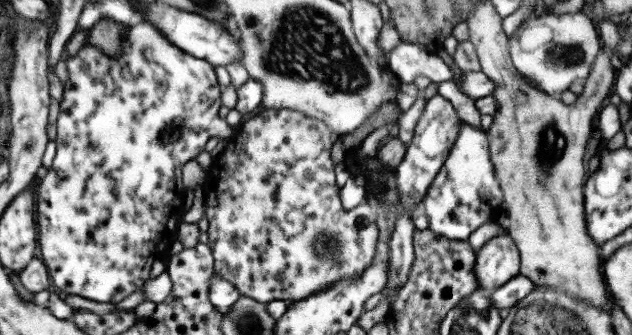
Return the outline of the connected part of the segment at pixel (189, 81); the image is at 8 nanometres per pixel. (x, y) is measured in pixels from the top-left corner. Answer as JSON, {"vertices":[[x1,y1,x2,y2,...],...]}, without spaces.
{"vertices":[[140,18,122,31,122,49,116,57,109,57,107,53,103,53,100,49,97,49,95,45,84,44,81,46,80,51,76,55,71,56,67,60,66,66,69,73,69,82,64,85,63,98,60,102,60,114,57,120,57,136,54,140,56,143,56,154,52,165,49,167,49,172,47,172,42,179,38,179,37,182,37,197,36,197,36,220,39,224,38,234,39,234,39,249,37,250,38,256,44,261,47,266,49,275,51,277,51,284,56,292,64,292,68,295,79,295,79,297,85,297,90,301,95,301,97,303,115,303,123,301,125,297,129,297,132,293,140,289,142,285,150,278,150,271,152,265,156,263,157,260,167,260,171,255,171,245,174,241,178,240,178,223,182,216,186,213,187,208,185,208,185,191,186,187,182,182,182,169,188,161,195,160,197,155,202,151,205,151,205,145,211,137,219,137,220,140,229,139,234,135,233,127,229,126,225,119,219,117,219,108,222,106,221,103,221,85,217,82,217,76,215,75,214,66,212,66,208,61,204,59,197,59,188,53,185,53,182,49,179,49,173,42,169,41,165,37,160,29,157,29,154,25,151,25,148,21]]}

